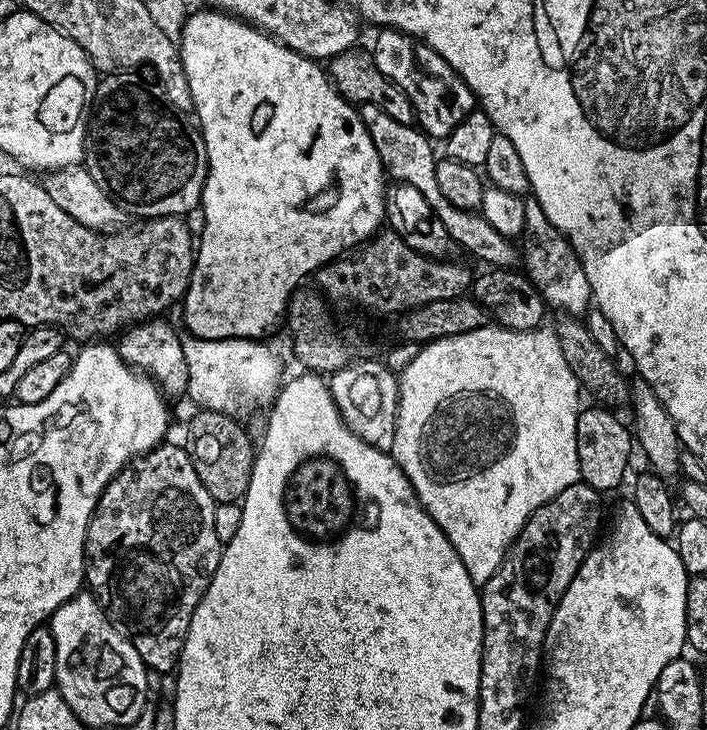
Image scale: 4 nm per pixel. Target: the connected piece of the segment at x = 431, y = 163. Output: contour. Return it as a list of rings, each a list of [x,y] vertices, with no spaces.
[[[361,104],[358,111],[362,122],[368,127],[370,142],[374,142],[374,150],[378,150],[378,158],[385,173],[393,181],[415,186],[422,193],[422,198],[426,198],[434,214],[442,218],[442,226],[446,226],[453,245],[460,247],[461,244],[474,259],[481,260],[484,266],[512,268],[515,260],[517,263],[517,245],[515,248],[512,245],[515,243],[509,237],[498,234],[498,230],[494,230],[494,226],[490,226],[490,222],[486,222],[486,218],[480,215],[479,211],[458,210],[458,206],[450,206],[450,202],[446,202],[442,190],[438,190],[438,181],[434,179],[438,156],[437,153],[432,153],[433,141],[425,136],[419,127],[390,118],[390,114],[386,114],[386,110],[378,110],[376,104]]]

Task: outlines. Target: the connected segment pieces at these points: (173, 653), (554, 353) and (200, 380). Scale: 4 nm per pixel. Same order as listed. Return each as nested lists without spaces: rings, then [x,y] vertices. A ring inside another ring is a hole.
[[[169,442],[161,443],[159,446],[151,448],[149,452],[145,452],[144,455],[135,456],[135,458],[109,482],[106,486],[106,490],[98,498],[96,508],[93,510],[92,517],[88,523],[88,533],[84,539],[86,572],[90,580],[93,580],[96,584],[101,584],[100,592],[98,591],[99,599],[102,601],[105,609],[107,609],[121,625],[128,624],[132,620],[132,624],[136,628],[127,629],[126,635],[128,639],[132,641],[134,650],[138,650],[138,654],[142,658],[145,668],[151,670],[153,673],[168,671],[171,673],[173,669],[179,665],[180,651],[184,648],[186,634],[190,630],[192,615],[198,606],[198,602],[206,594],[206,590],[218,570],[218,562],[220,561],[222,551],[222,542],[218,538],[218,530],[214,530],[216,500],[208,493],[206,486],[202,486],[202,478],[198,478],[198,470],[194,470],[192,457],[189,456],[187,447],[180,445],[179,448],[176,444],[168,443]]]
[[[485,326],[441,340],[427,341],[417,351],[416,357],[410,363],[403,365],[398,379],[400,401],[398,402],[394,446],[390,455],[397,466],[404,471],[404,476],[415,490],[420,504],[430,514],[430,518],[434,518],[442,534],[446,534],[458,558],[462,558],[462,566],[466,566],[466,574],[470,574],[470,578],[477,586],[482,586],[498,570],[498,566],[504,560],[504,555],[508,552],[508,547],[516,541],[517,534],[522,530],[522,526],[526,526],[534,510],[550,502],[550,498],[562,494],[566,486],[580,480],[578,446],[576,445],[576,417],[582,408],[580,383],[570,370],[570,366],[566,366],[566,358],[562,358],[562,346],[558,346],[556,333],[548,326],[535,328],[532,332],[515,332],[499,326]]]
[[[191,334],[182,338],[183,358],[187,368],[186,396],[203,411],[224,413],[241,422],[260,406],[267,407],[281,385],[282,364],[277,354],[263,341],[234,339],[198,339]]]

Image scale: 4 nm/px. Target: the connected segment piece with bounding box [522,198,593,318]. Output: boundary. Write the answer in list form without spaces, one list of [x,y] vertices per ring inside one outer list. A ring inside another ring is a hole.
[[[534,198],[525,199],[526,226],[522,237],[522,265],[532,285],[540,291],[540,297],[544,299],[549,309],[557,308],[557,313],[583,317],[584,311],[593,303],[590,282],[586,278],[586,270],[578,258],[578,254],[572,248],[567,236],[560,232],[546,218],[546,210],[542,210],[540,203]]]

